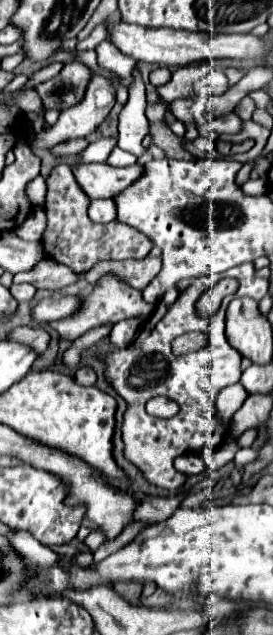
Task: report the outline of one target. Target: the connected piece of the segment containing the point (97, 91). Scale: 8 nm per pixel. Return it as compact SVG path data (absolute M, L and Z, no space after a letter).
M94 76L88 84L88 90L86 90L86 96L80 104L64 110L62 114L59 114L58 122L56 126L52 126L50 130L44 130L42 134L36 134L32 138L32 142L38 146L38 148L54 148L62 142L68 142L68 140L74 140L74 138L86 138L88 134L96 132L98 126L108 118L112 106L116 104L116 88L114 88L114 82L110 78L104 80L104 76Z

